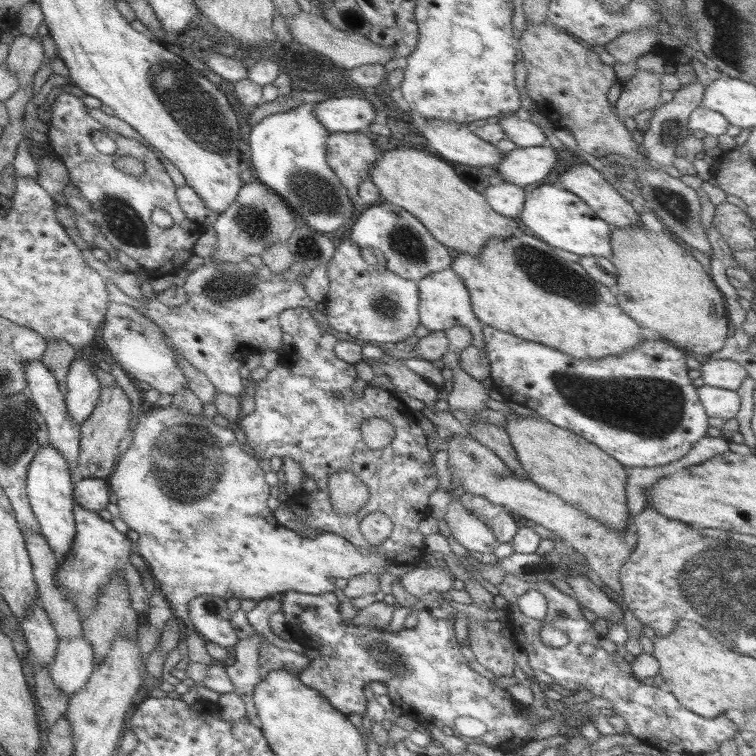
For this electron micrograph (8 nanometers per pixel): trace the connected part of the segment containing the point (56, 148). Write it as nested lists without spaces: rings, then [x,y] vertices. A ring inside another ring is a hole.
[[[62,93],[56,98],[51,106],[52,119],[45,133],[46,144],[52,149],[52,155],[65,164],[69,178],[76,184],[82,200],[91,205],[91,210],[96,214],[95,222],[108,242],[134,258],[140,266],[157,274],[166,275],[174,268],[180,268],[194,254],[193,246],[206,229],[184,214],[177,201],[177,187],[154,152],[141,142],[106,130],[88,114],[87,109],[78,96]],[[96,130],[107,133],[116,142],[113,154],[105,155],[94,147],[92,132]],[[120,157],[136,158],[142,162],[145,171],[139,176],[124,174],[115,167],[115,160]],[[154,208],[166,210],[174,224],[170,228],[160,228],[152,223],[150,214]]]

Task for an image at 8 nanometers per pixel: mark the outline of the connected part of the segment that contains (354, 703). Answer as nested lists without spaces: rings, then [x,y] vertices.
[[[288,591],[283,593],[282,609],[287,620],[288,631],[292,637],[304,644],[311,652],[318,652],[318,658],[311,655],[308,666],[297,675],[300,680],[314,690],[320,691],[328,702],[343,714],[360,714],[367,712],[368,704],[364,686],[371,682],[381,682],[387,688],[394,707],[400,708],[402,715],[414,718],[419,723],[442,722],[443,726],[452,728],[456,718],[460,716],[472,716],[476,720],[482,720],[486,724],[486,734],[476,740],[468,737],[461,739],[468,744],[486,744],[496,748],[500,744],[506,744],[506,750],[520,750],[528,742],[532,742],[533,726],[543,722],[541,718],[524,718],[525,706],[515,701],[507,689],[498,687],[486,677],[476,673],[468,665],[468,661],[459,651],[459,643],[454,634],[454,620],[441,619],[430,615],[430,609],[426,612],[418,612],[418,624],[412,629],[401,628],[398,632],[388,632],[387,628],[372,626],[350,626],[348,618],[340,613],[340,601],[333,592],[309,595],[301,592]]]

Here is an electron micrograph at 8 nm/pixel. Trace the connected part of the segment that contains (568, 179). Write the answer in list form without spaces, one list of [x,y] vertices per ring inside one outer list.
[[[573,165],[564,171],[560,175],[560,186],[581,198],[611,228],[630,228],[643,224],[640,221],[641,214],[636,213],[613,184],[590,165]]]

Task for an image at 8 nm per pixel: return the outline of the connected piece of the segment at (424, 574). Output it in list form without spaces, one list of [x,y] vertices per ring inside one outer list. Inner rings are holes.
[[[416,565],[412,572],[398,576],[397,582],[404,587],[404,590],[412,596],[422,596],[428,592],[442,592],[448,594],[454,588],[455,579],[449,570],[440,567],[428,566],[420,568]]]

